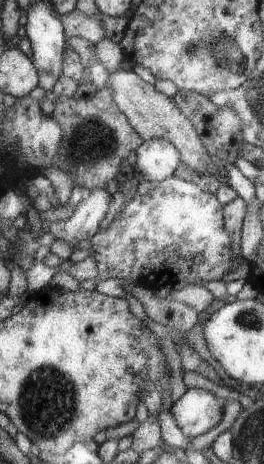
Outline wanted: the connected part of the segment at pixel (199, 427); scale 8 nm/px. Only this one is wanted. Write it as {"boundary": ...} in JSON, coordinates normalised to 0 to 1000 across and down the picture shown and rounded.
{"boundary":[[[712,838],[640,886],[682,931],[720,946],[788,931],[845,901],[845,877],[826,860],[784,841]]]}

